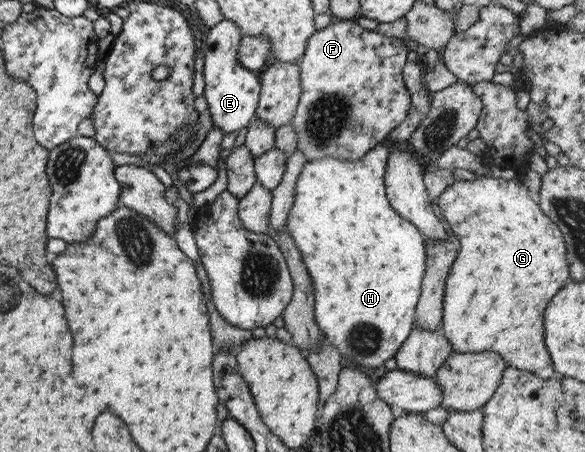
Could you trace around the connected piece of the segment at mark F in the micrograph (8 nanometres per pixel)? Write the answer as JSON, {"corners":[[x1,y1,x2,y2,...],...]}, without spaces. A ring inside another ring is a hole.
{"corners":[[342,20,315,30,306,39,304,52,298,60,300,98,290,123,296,134,296,149,304,160,322,156,338,160,358,160,367,150,380,145,390,131,398,126,410,109,410,94,401,78,407,48,399,38,386,37,376,30,365,30,355,22]]}

